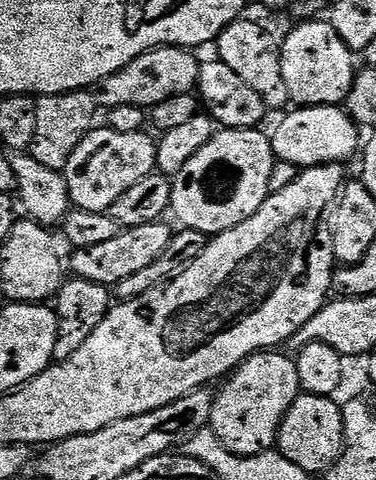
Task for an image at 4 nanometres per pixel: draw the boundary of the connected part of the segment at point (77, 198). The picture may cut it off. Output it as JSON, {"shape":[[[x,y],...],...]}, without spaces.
{"shape":[[[97,126],[74,149],[70,156],[70,165],[64,170],[64,180],[70,189],[73,208],[82,211],[108,212],[126,193],[126,189],[138,185],[147,175],[157,170],[155,138],[148,136],[147,130],[138,133],[118,133],[110,126]]]}

